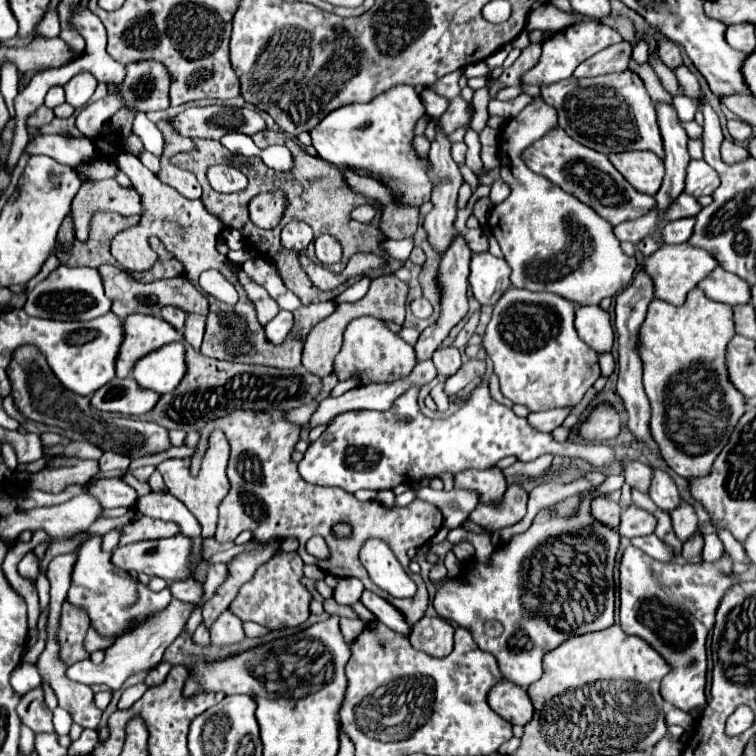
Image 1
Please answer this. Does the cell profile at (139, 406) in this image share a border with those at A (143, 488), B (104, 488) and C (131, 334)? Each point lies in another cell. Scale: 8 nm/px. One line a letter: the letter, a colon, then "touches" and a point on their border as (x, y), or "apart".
A: apart
B: apart
C: touches (122, 377)

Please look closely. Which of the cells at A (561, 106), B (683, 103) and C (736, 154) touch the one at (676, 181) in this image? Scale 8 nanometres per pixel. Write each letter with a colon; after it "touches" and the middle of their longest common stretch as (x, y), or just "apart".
A: touches (659, 131)
B: touches (676, 111)
C: apart

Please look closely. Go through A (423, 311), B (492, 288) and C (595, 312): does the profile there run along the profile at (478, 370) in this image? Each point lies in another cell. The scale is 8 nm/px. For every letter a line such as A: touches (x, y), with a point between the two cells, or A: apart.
A: apart
B: apart
C: apart

